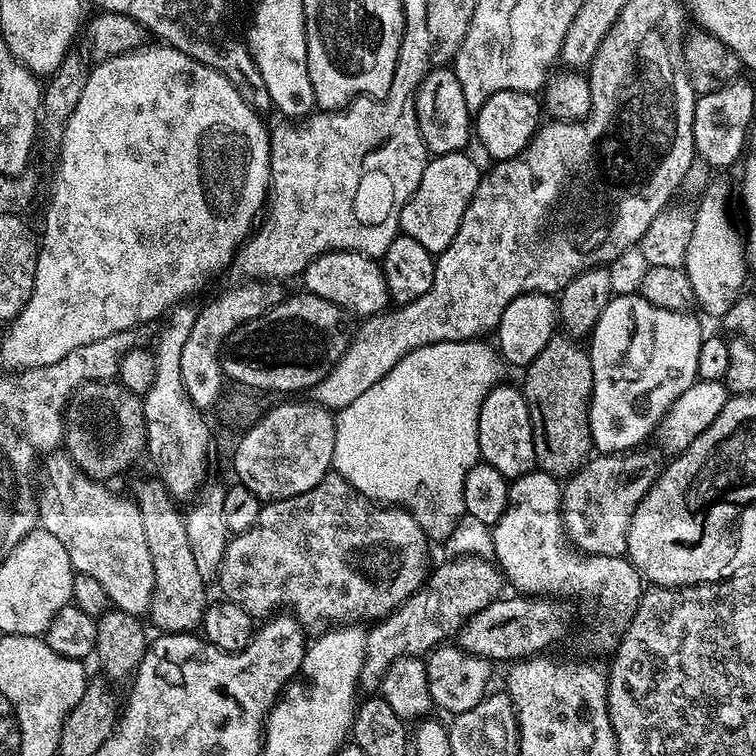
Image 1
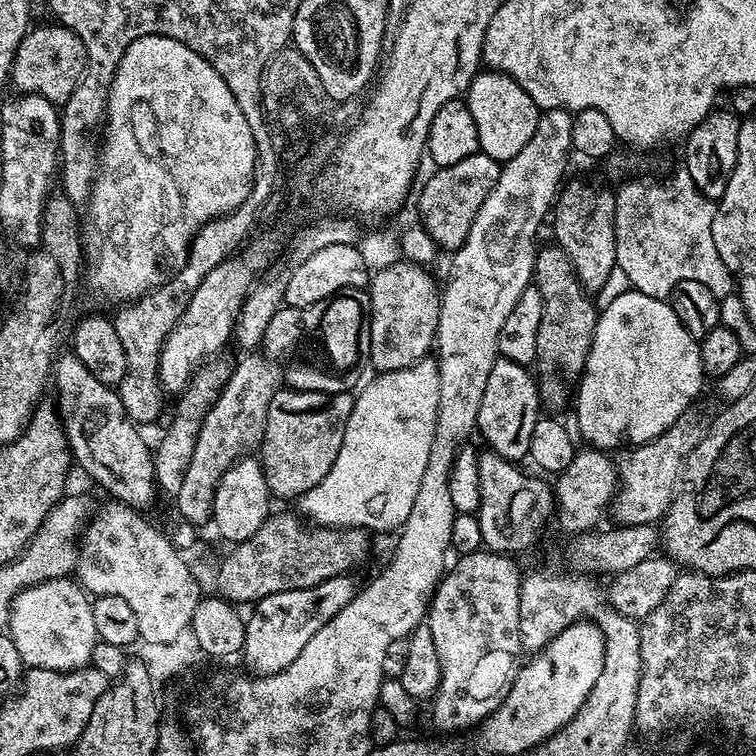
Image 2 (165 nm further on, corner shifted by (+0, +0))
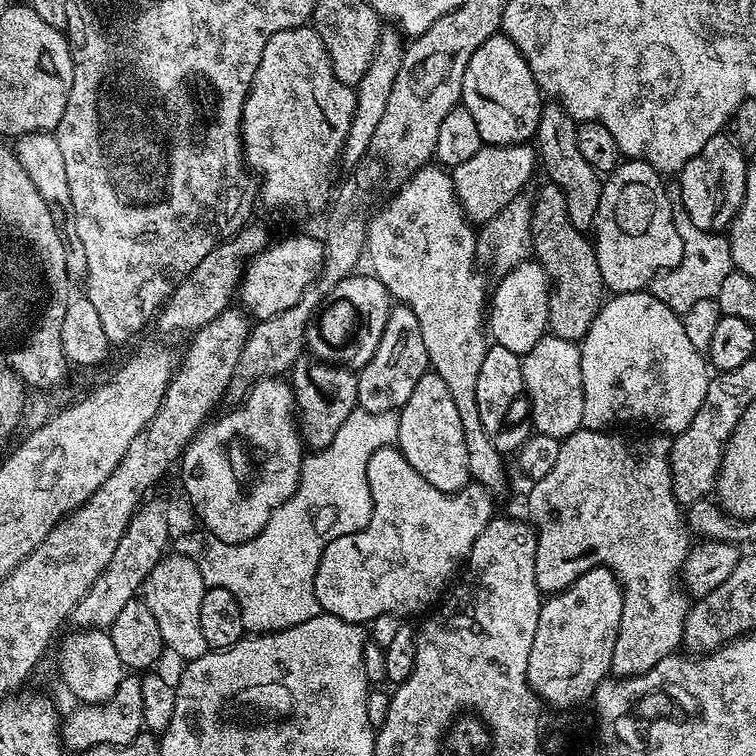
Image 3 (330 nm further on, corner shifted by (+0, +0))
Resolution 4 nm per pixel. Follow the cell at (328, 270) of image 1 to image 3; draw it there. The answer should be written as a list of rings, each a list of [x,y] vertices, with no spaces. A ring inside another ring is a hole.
[[[288,236],[285,240],[269,243],[264,251],[249,260],[240,279],[238,300],[243,311],[256,320],[274,318],[282,310],[290,310],[294,302],[315,282],[324,265],[324,241],[312,236]]]

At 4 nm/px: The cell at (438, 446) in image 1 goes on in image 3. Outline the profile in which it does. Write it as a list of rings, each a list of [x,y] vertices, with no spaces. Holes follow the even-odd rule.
[[[357,406],[350,418],[342,422],[342,427],[338,434],[334,434],[334,442],[330,442],[330,446],[303,457],[300,481],[294,494],[286,503],[278,506],[278,510],[274,510],[270,522],[266,522],[264,529],[252,540],[241,544],[227,544],[207,530],[193,530],[174,540],[175,551],[190,558],[190,562],[198,566],[198,574],[202,574],[208,588],[225,588],[230,590],[230,594],[234,594],[234,598],[238,598],[238,606],[242,606],[242,622],[249,633],[281,632],[284,628],[293,628],[321,615],[322,609],[314,590],[318,562],[326,546],[334,542],[334,538],[360,532],[370,522],[372,499],[370,486],[366,482],[366,466],[374,450],[396,444],[399,421],[396,412],[370,414]]]

